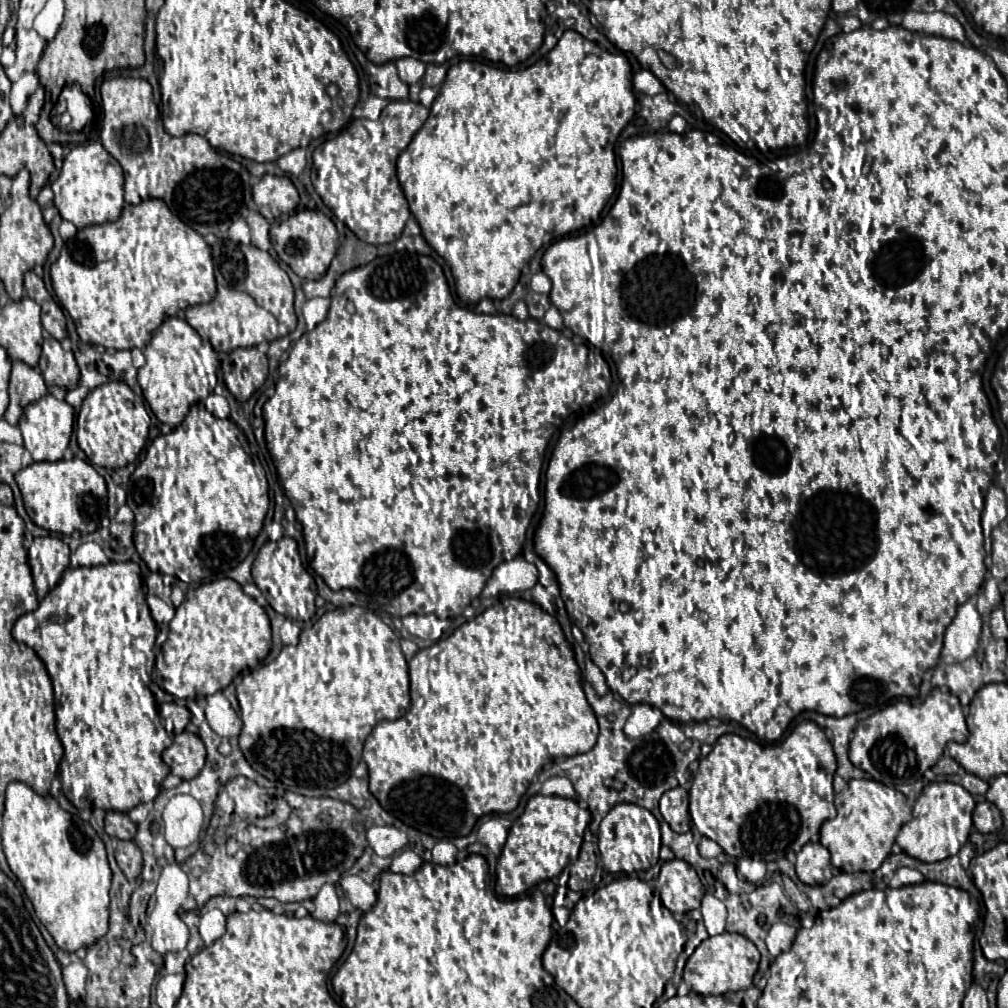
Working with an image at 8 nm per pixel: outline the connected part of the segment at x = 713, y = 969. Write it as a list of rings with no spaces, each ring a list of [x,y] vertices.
[[[723,932],[719,936],[711,936],[703,940],[695,952],[689,956],[683,972],[683,980],[697,992],[697,994],[725,994],[747,990],[753,986],[753,976],[759,966],[759,950],[751,940],[745,940],[741,934]]]

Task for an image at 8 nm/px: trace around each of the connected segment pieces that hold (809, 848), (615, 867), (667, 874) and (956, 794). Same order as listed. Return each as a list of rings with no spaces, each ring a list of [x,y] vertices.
[[[807,842],[797,854],[795,870],[801,882],[809,886],[823,886],[831,878],[831,858],[829,850],[819,842]]]
[[[615,804],[599,826],[599,852],[605,870],[610,873],[627,872],[634,875],[639,870],[657,864],[661,844],[660,824],[655,816],[637,804]]]
[[[669,860],[661,866],[659,875],[651,882],[655,896],[672,914],[685,914],[699,908],[703,884],[697,872],[685,860]]]
[[[931,782],[921,792],[913,820],[901,828],[897,836],[897,844],[905,854],[919,858],[921,862],[945,860],[957,854],[959,848],[967,842],[973,826],[971,820],[973,808],[975,808],[975,800],[963,786],[953,782]]]

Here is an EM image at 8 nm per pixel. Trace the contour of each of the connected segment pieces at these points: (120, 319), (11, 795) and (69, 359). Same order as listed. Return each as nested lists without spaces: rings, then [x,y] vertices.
[[[145,200],[137,206],[125,204],[119,220],[81,228],[65,242],[57,262],[51,266],[51,280],[55,296],[73,318],[81,342],[113,350],[143,350],[165,318],[187,306],[211,302],[215,296],[213,258],[207,242],[183,224],[163,200]]]
[[[11,782],[7,786],[1,838],[11,872],[25,888],[37,918],[61,950],[77,952],[79,948],[93,946],[97,940],[101,940],[101,936],[105,936],[109,930],[109,888],[113,874],[107,862],[105,846],[89,822],[65,812],[53,796],[39,796],[27,784]]]
[[[47,338],[43,342],[39,370],[47,384],[57,384],[67,390],[73,388],[79,380],[79,368],[73,352],[65,352],[55,338]]]

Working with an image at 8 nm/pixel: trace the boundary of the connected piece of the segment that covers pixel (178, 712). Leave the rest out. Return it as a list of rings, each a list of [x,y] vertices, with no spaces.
[[[175,702],[163,703],[159,706],[161,721],[166,731],[172,736],[187,731],[191,714],[186,707],[177,705]]]

